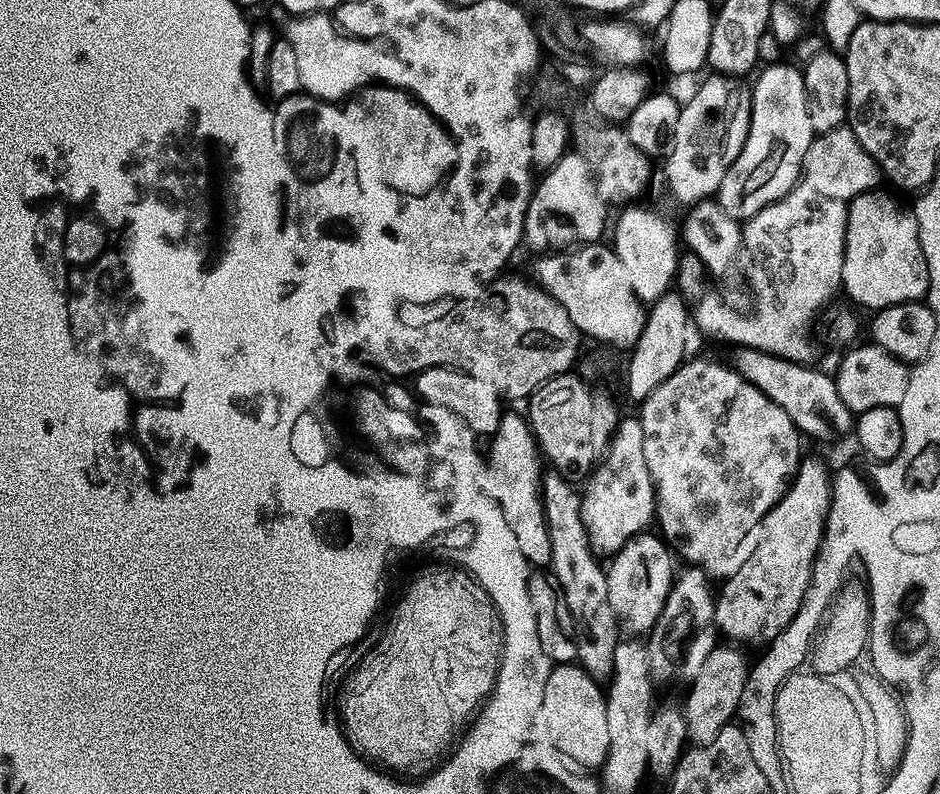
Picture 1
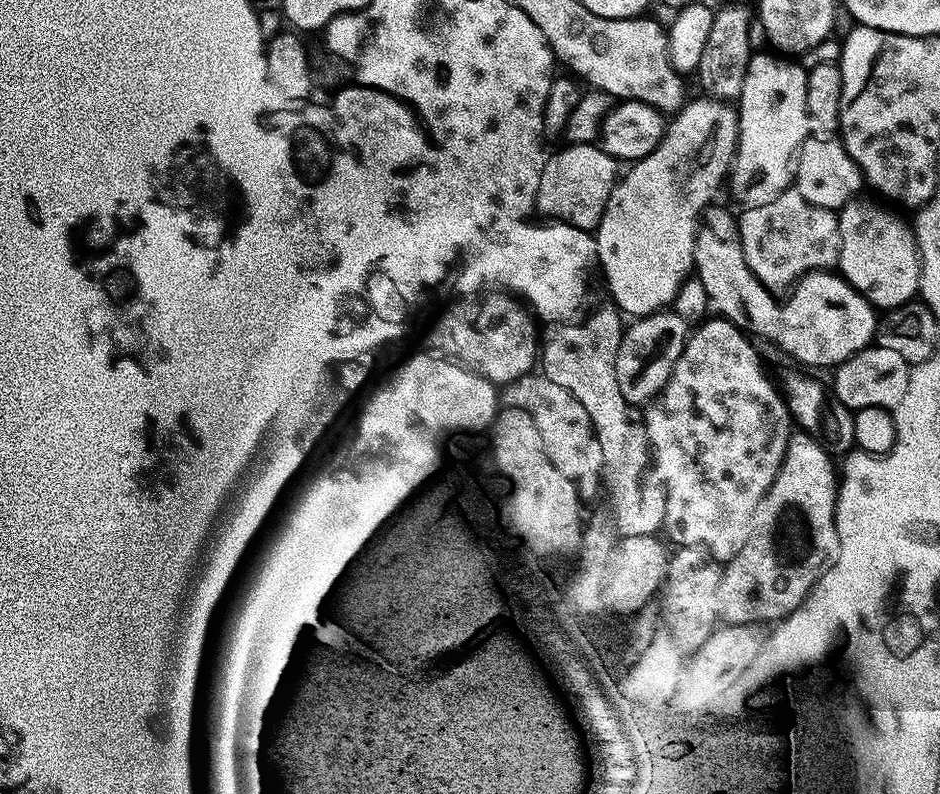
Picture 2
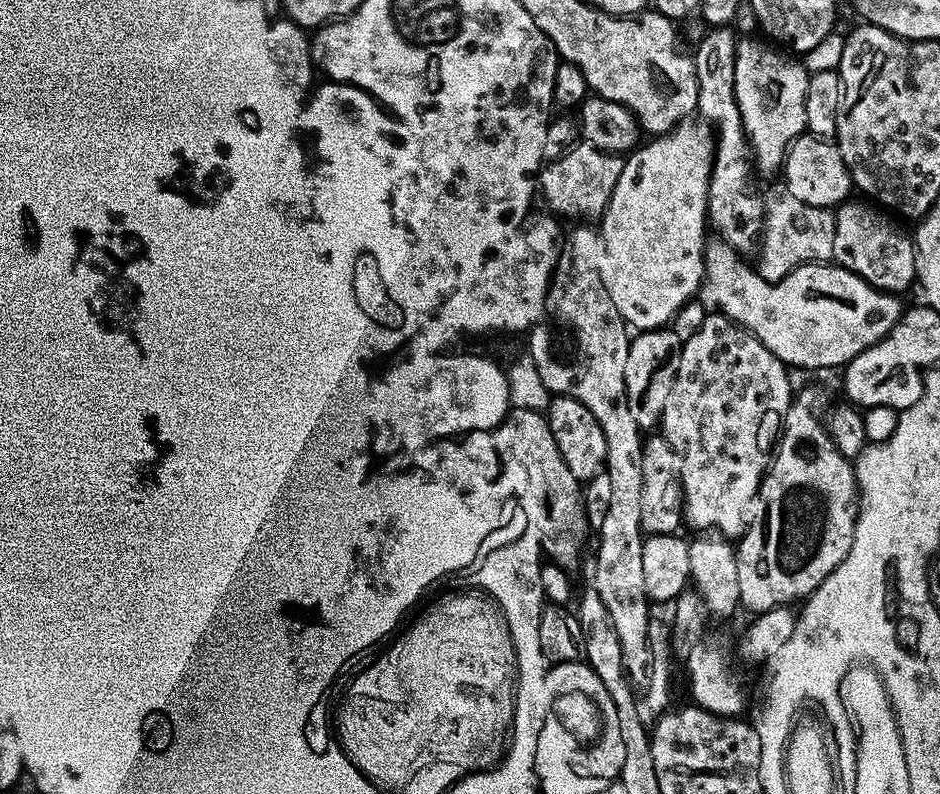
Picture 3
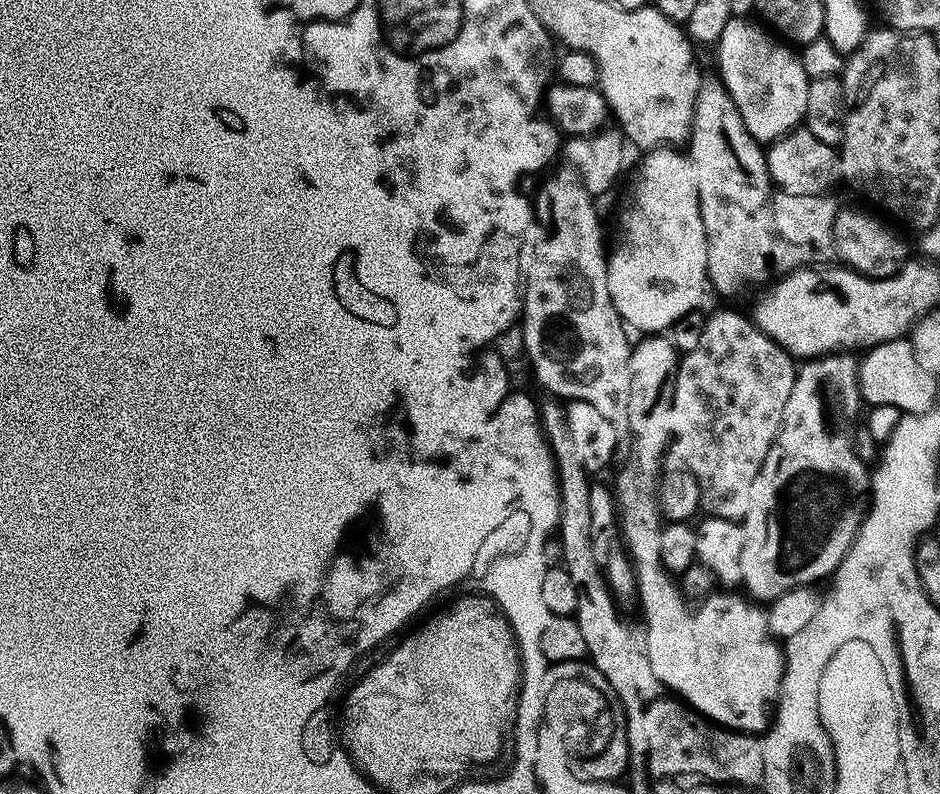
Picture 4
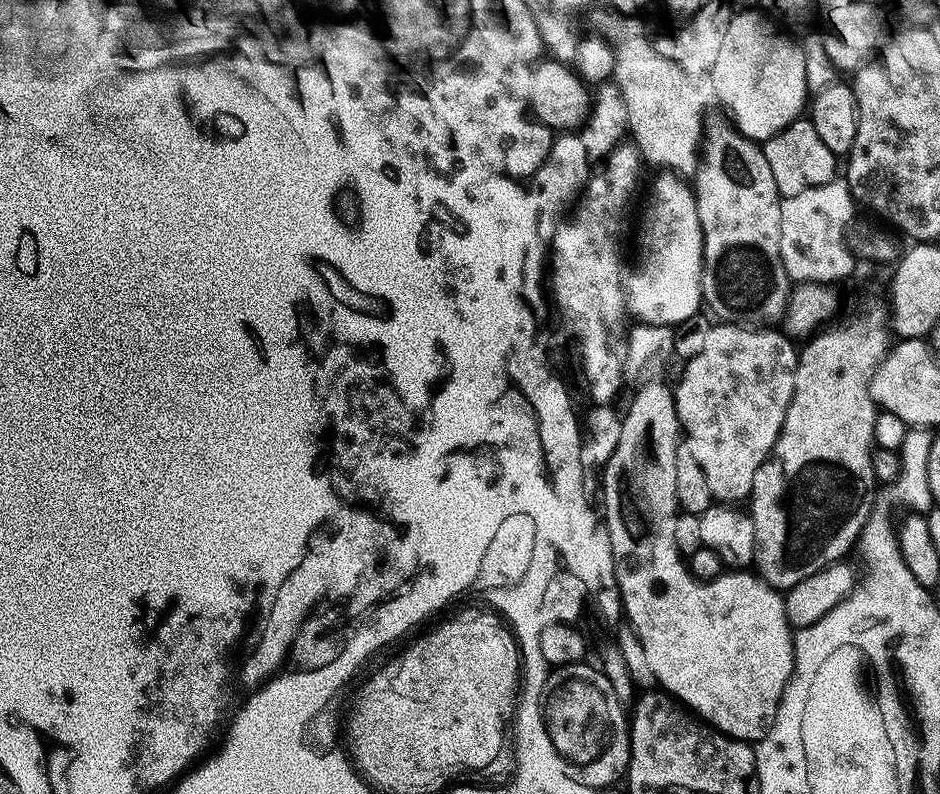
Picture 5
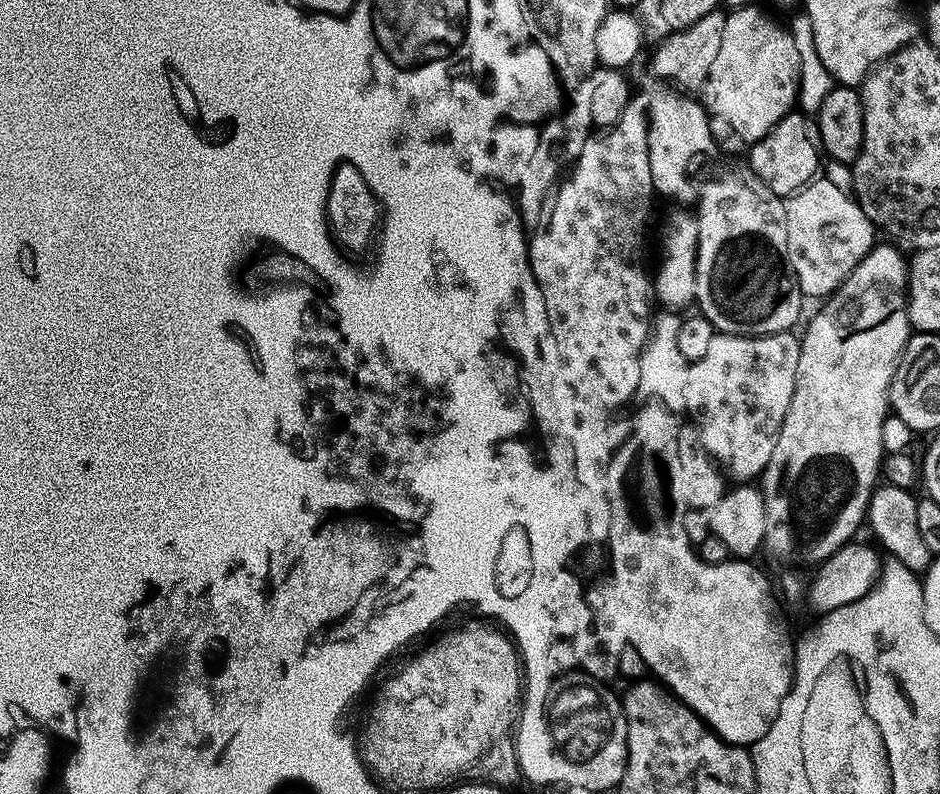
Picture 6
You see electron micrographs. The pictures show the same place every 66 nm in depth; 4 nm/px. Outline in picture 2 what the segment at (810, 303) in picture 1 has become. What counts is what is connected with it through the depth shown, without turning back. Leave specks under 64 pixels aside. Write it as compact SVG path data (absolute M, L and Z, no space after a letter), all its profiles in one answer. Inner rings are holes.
M789 190L774 198L774 202L766 202L766 206L754 206L739 213L740 242L745 262L765 287L772 290L777 284L787 289L805 272L828 270L839 261L840 230L822 228L832 211L806 202L799 190Z

